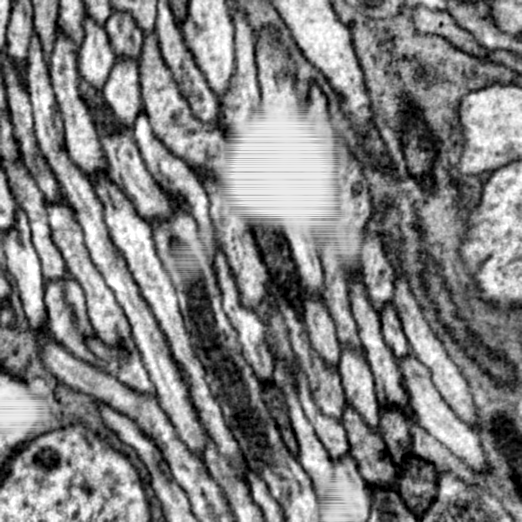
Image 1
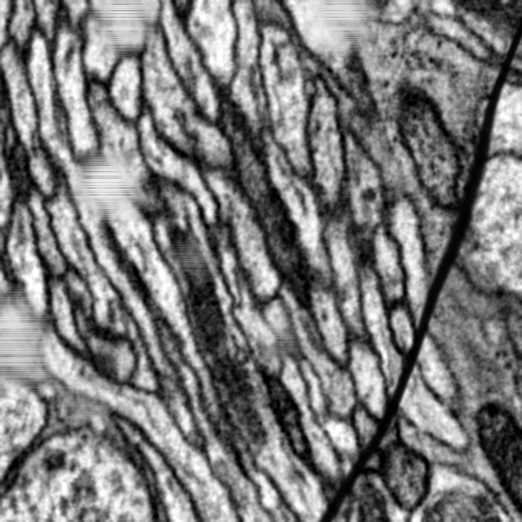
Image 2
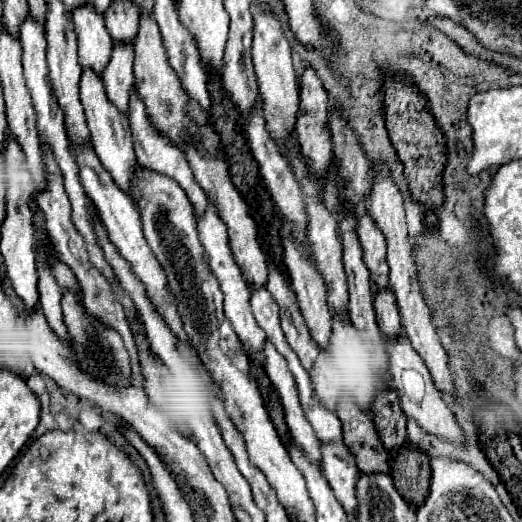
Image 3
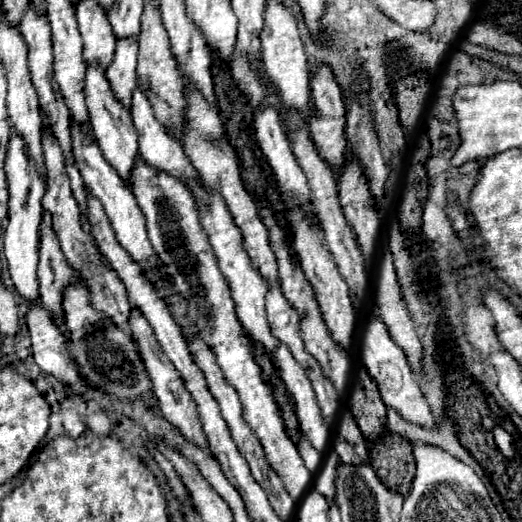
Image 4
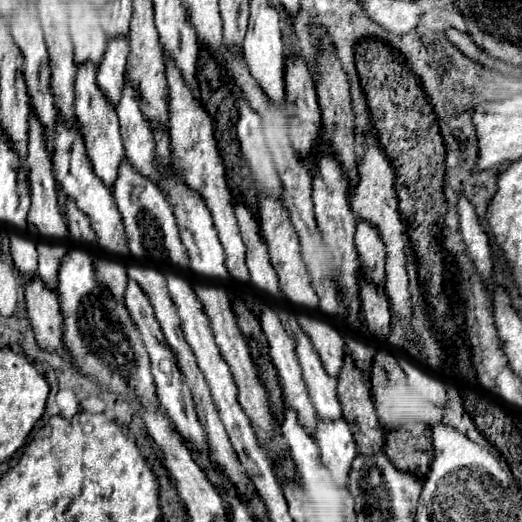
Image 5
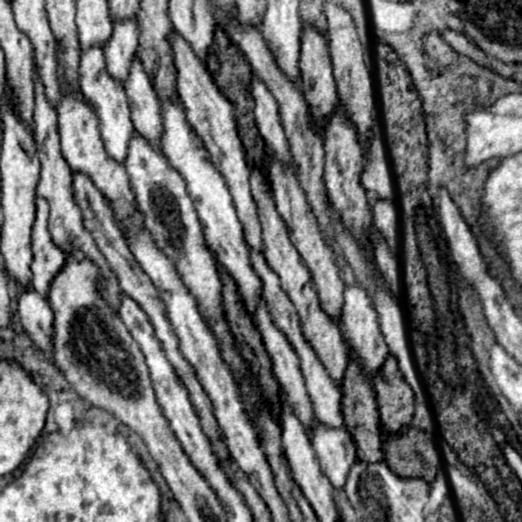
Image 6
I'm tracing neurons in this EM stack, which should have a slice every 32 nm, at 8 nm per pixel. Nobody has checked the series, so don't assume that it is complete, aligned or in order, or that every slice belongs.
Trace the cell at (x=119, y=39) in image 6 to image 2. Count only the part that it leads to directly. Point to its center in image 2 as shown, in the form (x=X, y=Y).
(x=124, y=87)

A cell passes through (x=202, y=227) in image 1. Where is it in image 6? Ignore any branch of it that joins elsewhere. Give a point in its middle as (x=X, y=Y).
(x=146, y=112)

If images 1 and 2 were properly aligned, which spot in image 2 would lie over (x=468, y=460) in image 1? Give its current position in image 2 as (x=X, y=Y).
(x=463, y=458)

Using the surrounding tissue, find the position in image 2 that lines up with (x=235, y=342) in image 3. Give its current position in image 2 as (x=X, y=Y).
(x=244, y=346)

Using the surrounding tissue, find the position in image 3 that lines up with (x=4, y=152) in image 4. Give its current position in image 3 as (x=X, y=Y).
(x=0, y=150)

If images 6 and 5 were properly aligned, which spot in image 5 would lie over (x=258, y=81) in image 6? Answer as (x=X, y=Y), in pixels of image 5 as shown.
(x=240, y=95)

